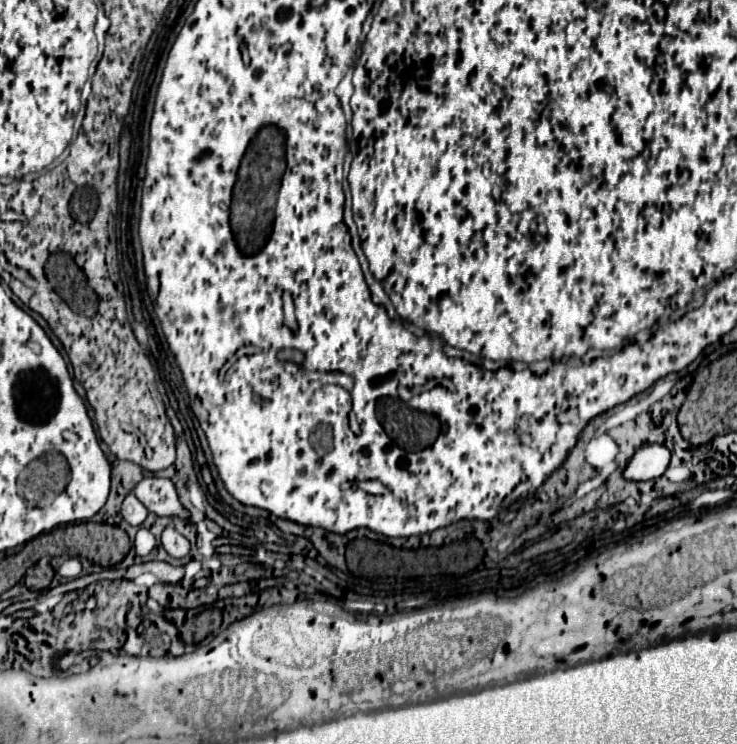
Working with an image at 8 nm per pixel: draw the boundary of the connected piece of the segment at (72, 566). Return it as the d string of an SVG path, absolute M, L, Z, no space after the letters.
M67 559L67 561L59 567L59 575L65 577L65 579L75 579L75 577L79 577L79 573L81 573L81 563L79 563L79 559Z

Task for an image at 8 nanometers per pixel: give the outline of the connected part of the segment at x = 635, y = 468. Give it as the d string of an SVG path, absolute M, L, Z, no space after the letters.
M643 443L637 447L627 467L623 469L623 479L627 481L649 481L661 477L669 467L671 451L659 443Z

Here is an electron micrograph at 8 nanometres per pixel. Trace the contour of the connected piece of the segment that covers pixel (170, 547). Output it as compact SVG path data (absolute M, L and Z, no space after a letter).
M165 527L163 535L161 535L161 545L165 547L165 551L171 555L171 557L185 557L187 551L189 551L189 541L175 531L175 527Z

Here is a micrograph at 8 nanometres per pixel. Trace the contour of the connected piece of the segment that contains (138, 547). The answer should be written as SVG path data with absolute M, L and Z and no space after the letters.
M139 529L137 531L137 537L135 537L135 543L133 543L133 547L135 547L135 553L137 555L147 555L149 551L153 551L153 547L157 545L157 541L155 541L155 537L151 535L151 531L147 531L147 529Z

